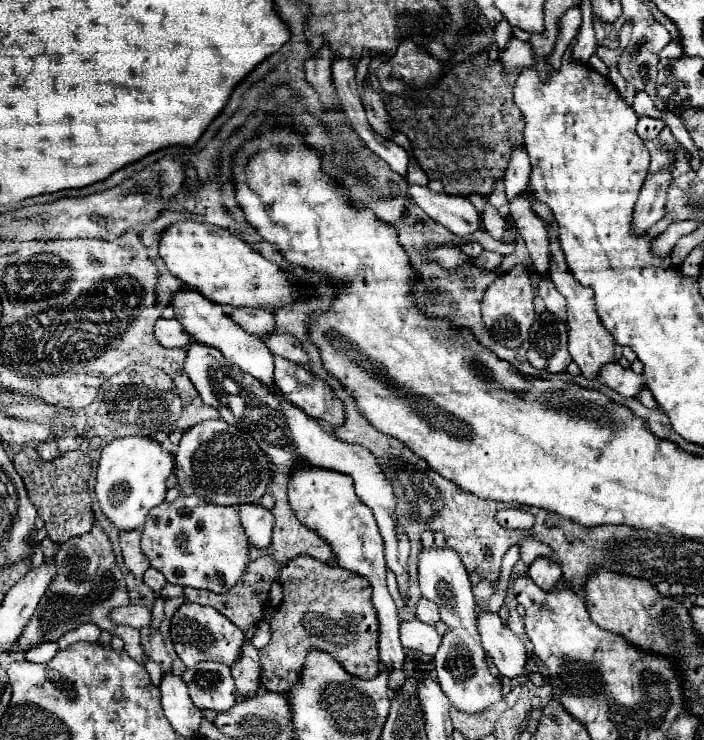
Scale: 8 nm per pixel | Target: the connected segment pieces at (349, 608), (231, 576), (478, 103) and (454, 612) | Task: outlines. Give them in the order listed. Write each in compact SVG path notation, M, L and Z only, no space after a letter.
M297 556L281 568L283 600L271 618L271 642L259 650L261 684L269 692L287 692L297 680L309 648L331 652L343 668L359 678L379 674L377 614L371 606L371 586L359 574L329 566L311 556Z
M179 496L175 502L163 502L155 506L143 526L143 538L141 538L141 548L143 554L147 556L151 568L159 568L163 572L165 580L171 584L179 586L193 586L201 590L211 590L211 592L225 592L245 572L247 566L247 554L249 554L249 542L239 526L237 518L237 508L235 506L219 506L219 504L209 504L205 500L199 500L197 496Z
M481 54L471 62L463 62L455 68L445 70L441 76L437 76L433 84L425 86L423 90L415 88L413 84L407 84L403 96L387 94L385 108L391 126L407 134L421 168L431 180L441 180L443 192L451 196L469 196L471 192L487 196L493 190L493 180L503 178L513 144L523 142L523 118L513 102L515 78L517 72L505 76L499 62L491 66L487 64L487 54Z
M423 548L419 556L419 584L421 594L439 606L441 622L449 628L443 634L439 652L435 654L435 682L439 682L451 706L459 708L459 712L483 712L485 708L501 700L501 682L491 672L489 656L487 652L483 652L483 644L479 644L475 598L471 592L469 574L459 554L451 548Z

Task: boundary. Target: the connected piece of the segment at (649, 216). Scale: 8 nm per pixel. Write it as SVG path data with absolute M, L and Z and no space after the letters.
M665 172L655 174L653 178L647 178L641 192L639 200L633 210L633 220L631 228L637 236L643 236L643 232L653 226L657 220L663 218L663 208L665 208L665 190L671 182L671 176Z

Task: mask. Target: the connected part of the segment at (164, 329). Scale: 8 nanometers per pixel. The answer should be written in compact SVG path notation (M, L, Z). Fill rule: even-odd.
M161 318L155 322L155 338L159 344L163 344L163 348L185 348L191 340L191 336L187 336L187 330L175 318Z

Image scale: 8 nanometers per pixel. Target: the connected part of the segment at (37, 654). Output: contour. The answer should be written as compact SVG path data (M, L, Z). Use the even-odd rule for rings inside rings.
M43 642L39 644L39 648L31 648L31 652L27 652L25 658L31 662L49 662L57 650L59 650L57 642Z

